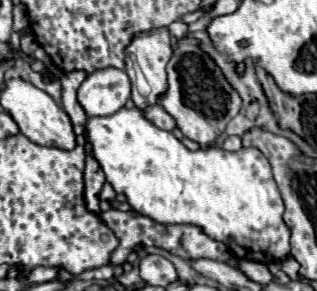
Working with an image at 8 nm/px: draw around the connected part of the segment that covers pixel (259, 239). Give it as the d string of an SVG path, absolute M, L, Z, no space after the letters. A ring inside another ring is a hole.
M119 109L109 117L89 117L85 123L87 141L91 143L91 155L101 165L107 183L127 197L127 203L141 215L151 217L157 223L189 223L197 225L207 237L221 241L237 259L251 259L261 263L283 261L289 255L289 227L283 223L283 199L275 189L271 165L267 157L251 147L235 153L221 147L189 151L173 133L157 129L143 111Z

